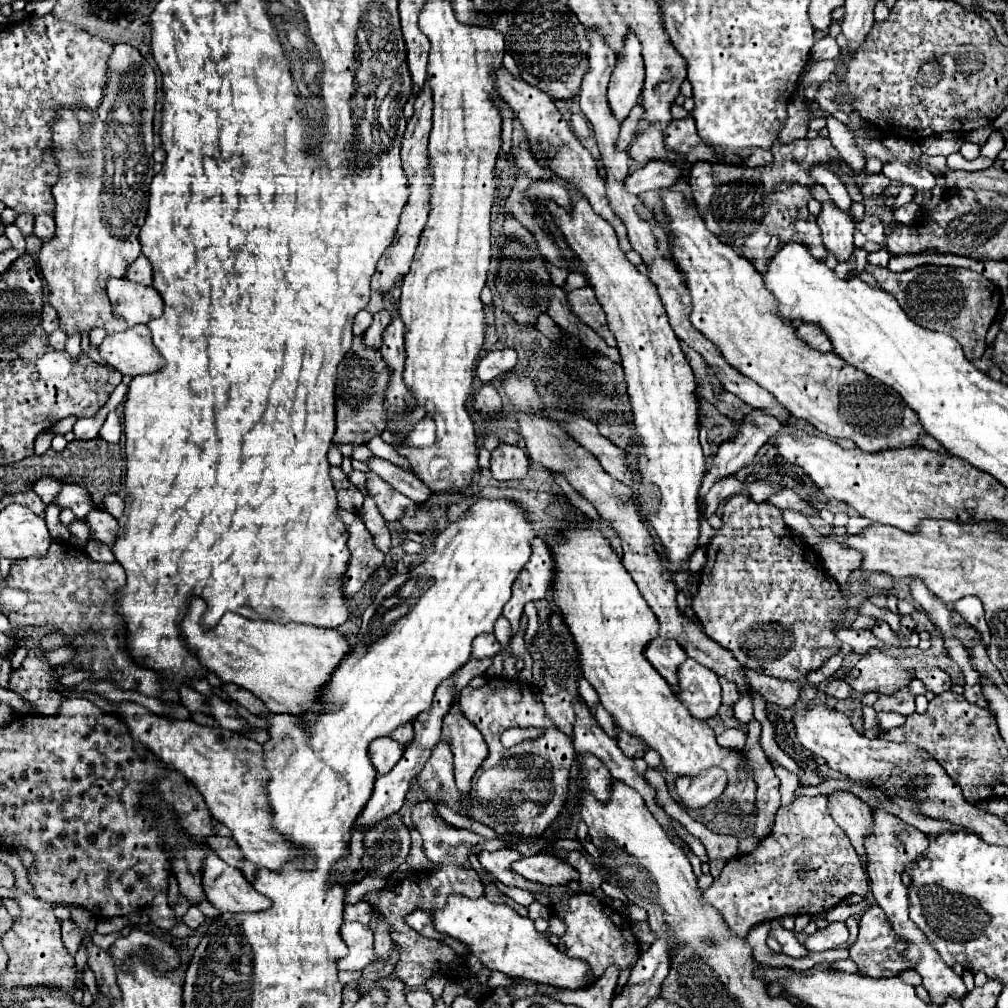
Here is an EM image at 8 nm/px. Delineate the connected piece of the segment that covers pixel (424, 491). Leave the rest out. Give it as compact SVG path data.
M372 457L372 461L368 463L368 467L378 475L382 477L388 485L392 485L396 491L400 491L402 495L410 497L412 501L416 501L418 505L426 503L430 497L432 497L432 491L412 473L392 465L390 461L384 461L380 457Z

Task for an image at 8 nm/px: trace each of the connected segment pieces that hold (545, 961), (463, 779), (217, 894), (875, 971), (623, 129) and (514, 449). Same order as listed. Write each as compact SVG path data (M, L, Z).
M450 895L444 909L434 915L434 927L454 939L460 939L468 949L492 971L500 971L508 977L522 977L528 981L548 981L560 989L584 989L590 985L590 969L586 961L570 959L560 953L550 939L534 929L534 921L520 917L514 909L502 903L490 903L486 897L468 899L462 895Z
M454 705L444 717L442 741L448 741L454 755L454 779L460 791L460 803L466 805L470 799L472 777L488 757L488 749L482 733L460 713L460 705Z
M208 853L204 863L204 893L220 911L264 911L272 901L256 893L240 869L226 865L216 853Z
M872 905L860 919L860 933L856 943L850 947L850 957L852 961L858 965L858 969L868 975L868 977L898 977L902 971L912 969L908 965L908 961L904 961L904 957L900 957L900 953L904 953L904 945L900 945L900 941L896 941L896 935L892 933L892 925L886 917L886 913L878 907Z
M636 105L636 107L630 111L628 119L620 125L620 137L616 139L616 149L618 149L618 151L626 151L626 149L632 145L632 141L636 139L636 135L638 135L638 121L640 121L640 115L642 115L642 113L644 113L642 105Z
M500 443L492 453L490 471L496 481L514 481L526 477L528 465L530 461L522 447Z

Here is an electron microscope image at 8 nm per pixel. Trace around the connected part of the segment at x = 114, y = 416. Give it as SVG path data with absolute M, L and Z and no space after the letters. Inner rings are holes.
M112 411L104 423L104 427L100 429L100 437L108 443L118 443L120 441L120 435L122 435L122 423L118 419L118 413Z

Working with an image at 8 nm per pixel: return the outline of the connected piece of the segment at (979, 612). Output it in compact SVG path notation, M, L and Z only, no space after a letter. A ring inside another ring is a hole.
M964 597L960 601L954 603L954 609L974 627L982 633L982 641L984 645L988 645L990 641L990 631L988 631L988 625L986 625L986 619L984 619L984 609L982 609L982 603L976 599L976 597Z

